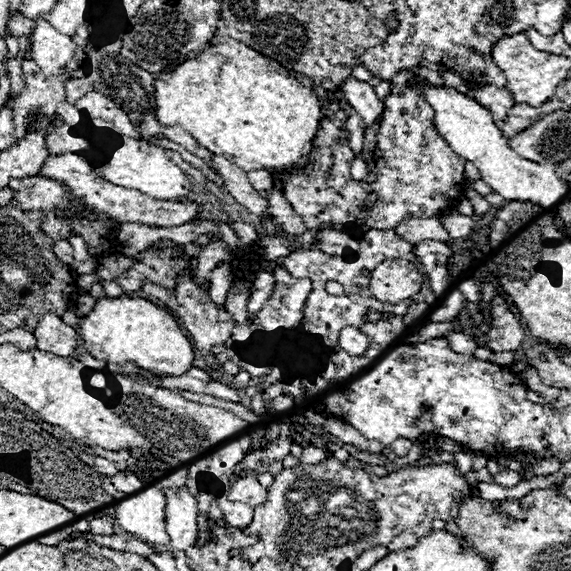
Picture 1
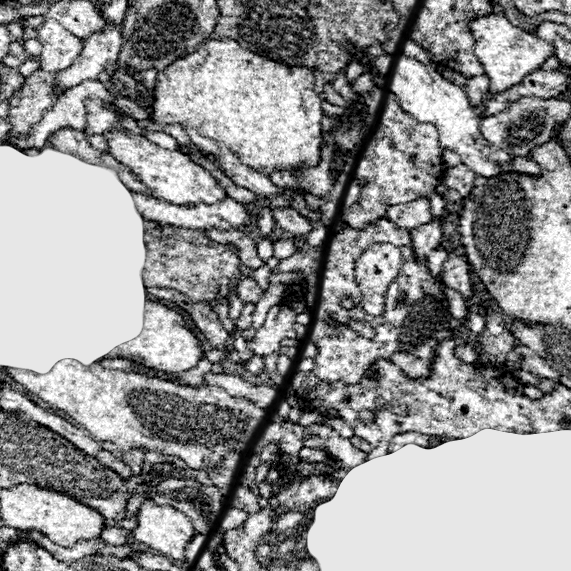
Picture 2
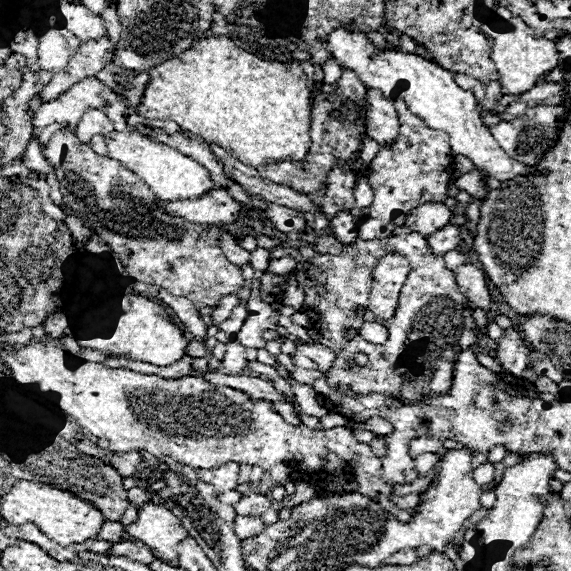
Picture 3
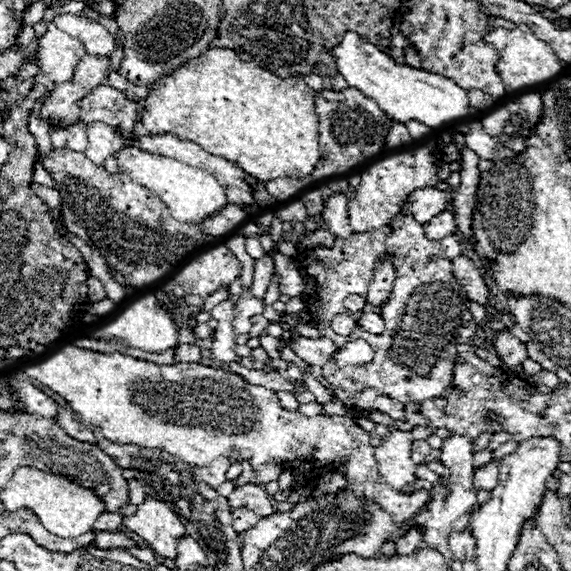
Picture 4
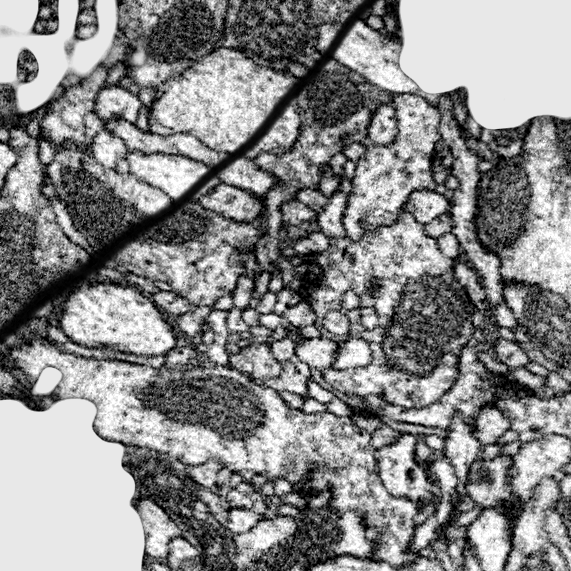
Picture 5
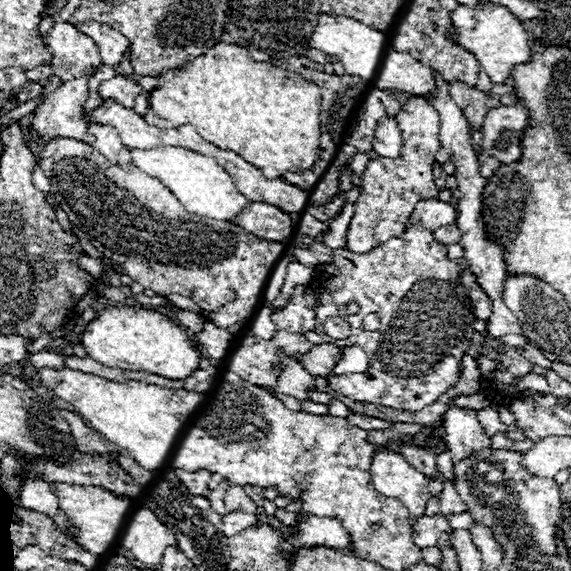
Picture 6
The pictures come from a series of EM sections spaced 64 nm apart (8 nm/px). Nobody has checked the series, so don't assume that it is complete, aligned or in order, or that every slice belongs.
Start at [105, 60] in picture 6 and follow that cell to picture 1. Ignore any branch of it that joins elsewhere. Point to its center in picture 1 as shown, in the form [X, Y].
[70, 12]

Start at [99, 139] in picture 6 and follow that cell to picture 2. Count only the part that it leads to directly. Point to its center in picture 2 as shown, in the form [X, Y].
[100, 120]

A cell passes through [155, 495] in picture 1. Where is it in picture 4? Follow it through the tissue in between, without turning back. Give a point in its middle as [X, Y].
[160, 527]

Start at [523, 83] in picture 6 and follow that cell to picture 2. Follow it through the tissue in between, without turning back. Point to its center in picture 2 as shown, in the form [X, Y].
[549, 261]

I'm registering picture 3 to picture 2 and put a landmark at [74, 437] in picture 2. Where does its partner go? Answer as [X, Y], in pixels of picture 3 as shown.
[66, 434]

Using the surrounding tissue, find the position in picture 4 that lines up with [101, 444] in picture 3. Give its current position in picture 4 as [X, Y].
[95, 432]

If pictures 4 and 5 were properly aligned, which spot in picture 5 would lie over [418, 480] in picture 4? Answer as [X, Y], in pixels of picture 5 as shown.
[418, 484]

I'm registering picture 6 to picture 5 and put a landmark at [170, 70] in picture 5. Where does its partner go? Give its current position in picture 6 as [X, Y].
[169, 63]

